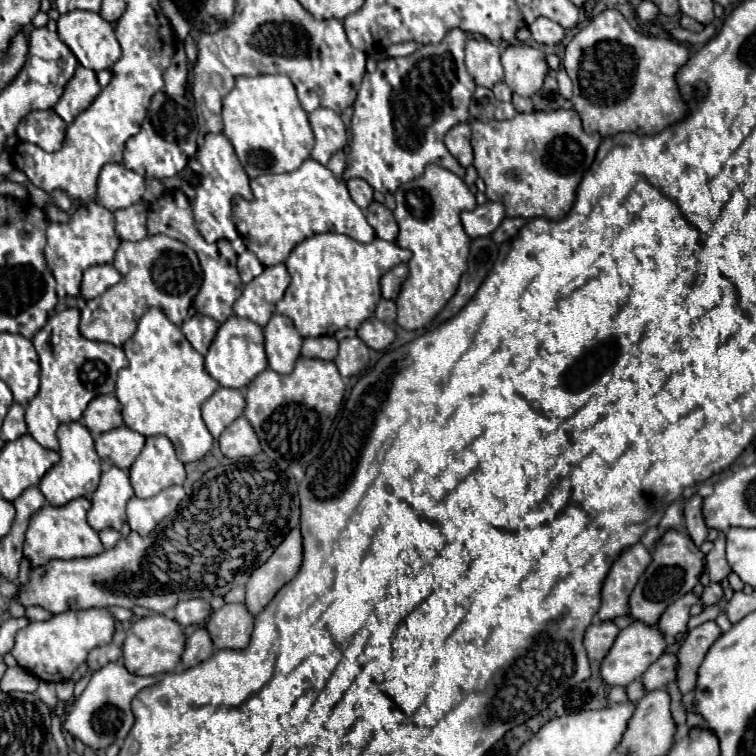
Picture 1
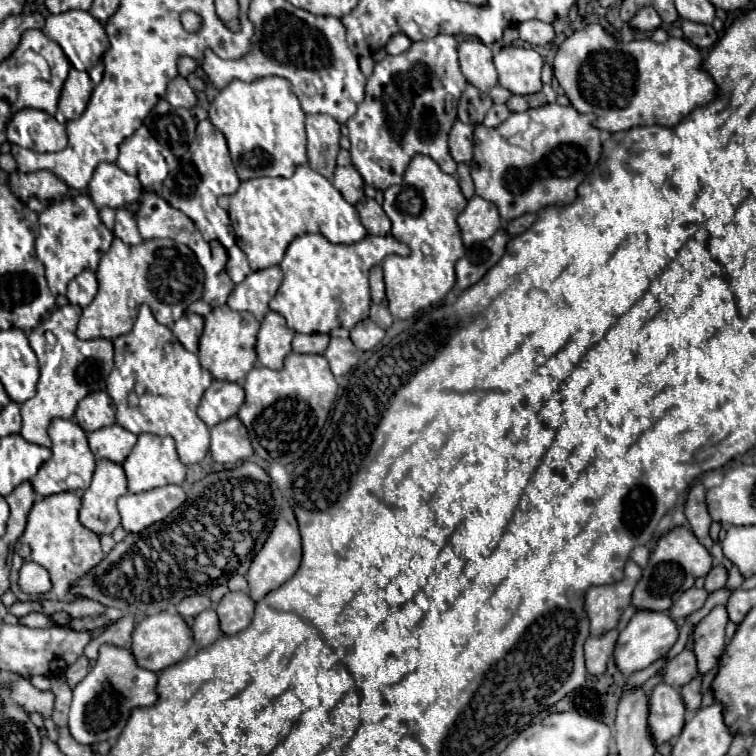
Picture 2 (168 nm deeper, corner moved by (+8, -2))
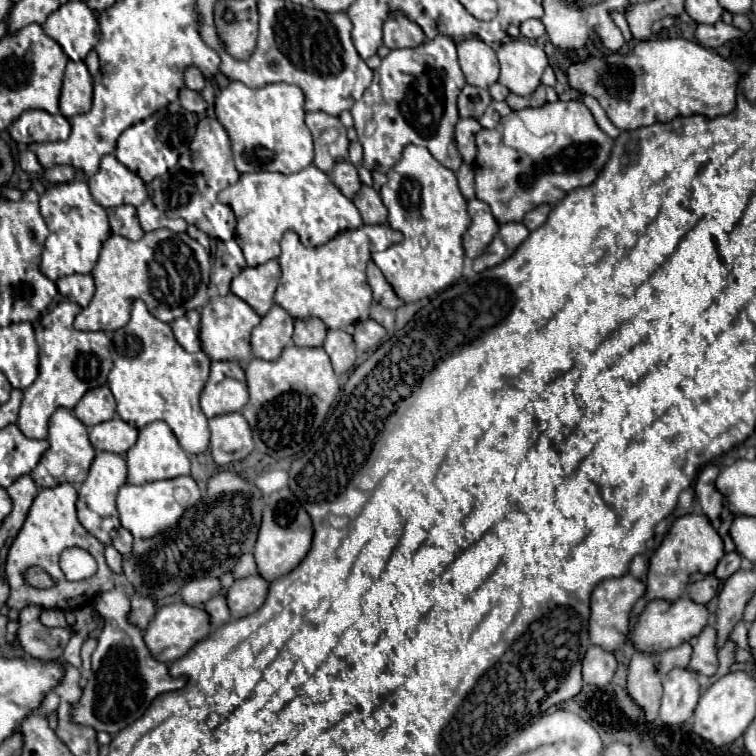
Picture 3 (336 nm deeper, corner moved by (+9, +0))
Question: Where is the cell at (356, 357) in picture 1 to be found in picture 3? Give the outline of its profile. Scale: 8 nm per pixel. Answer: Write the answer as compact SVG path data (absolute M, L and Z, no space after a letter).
M327 331L327 339L323 343L323 349L327 351L333 371L337 375L347 373L355 367L355 359L357 359L357 351L355 351L355 343L353 337L345 331Z

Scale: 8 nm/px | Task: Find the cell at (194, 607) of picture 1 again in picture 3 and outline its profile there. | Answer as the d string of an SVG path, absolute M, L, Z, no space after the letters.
M203 577L203 579L193 579L193 581L189 581L189 583L181 589L181 597L183 597L183 603L197 607L197 605L207 603L211 597L219 595L219 591L221 591L219 579Z

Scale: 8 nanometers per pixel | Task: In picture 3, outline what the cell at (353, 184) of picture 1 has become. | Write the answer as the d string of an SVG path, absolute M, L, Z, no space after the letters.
M339 161L333 171L329 173L331 181L339 187L339 191L347 197L347 199L353 199L353 195L361 189L361 181L359 181L359 175L357 175L357 167L351 165L349 161Z

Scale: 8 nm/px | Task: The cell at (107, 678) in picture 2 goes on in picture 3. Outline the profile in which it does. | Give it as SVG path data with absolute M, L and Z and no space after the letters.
M115 585L113 591L101 593L95 599L95 609L103 617L103 629L97 639L97 649L93 651L93 675L87 679L81 699L71 705L69 715L75 725L87 725L113 737L131 721L139 719L157 695L181 689L185 677L171 679L167 665L151 657L143 643L143 633L127 623L129 595L125 585Z

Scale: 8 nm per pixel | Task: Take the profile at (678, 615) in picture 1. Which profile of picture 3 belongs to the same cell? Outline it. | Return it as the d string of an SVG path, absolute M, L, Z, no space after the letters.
M707 575L703 581L689 585L689 599L699 605L707 605L717 595L717 589L719 589L719 581L713 575Z

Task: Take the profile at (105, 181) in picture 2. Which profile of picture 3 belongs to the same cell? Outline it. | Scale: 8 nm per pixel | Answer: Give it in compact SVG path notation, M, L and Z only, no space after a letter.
M115 155L101 159L99 171L89 177L89 191L93 199L105 209L115 205L141 205L147 197L147 185L135 173L131 173Z

